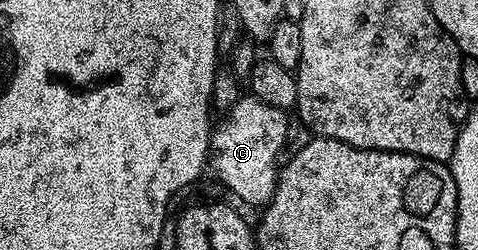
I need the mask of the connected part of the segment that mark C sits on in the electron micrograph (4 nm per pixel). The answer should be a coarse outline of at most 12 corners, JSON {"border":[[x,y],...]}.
{"border":[[247,93],[214,124],[210,170],[256,209],[287,143],[280,108]]}

